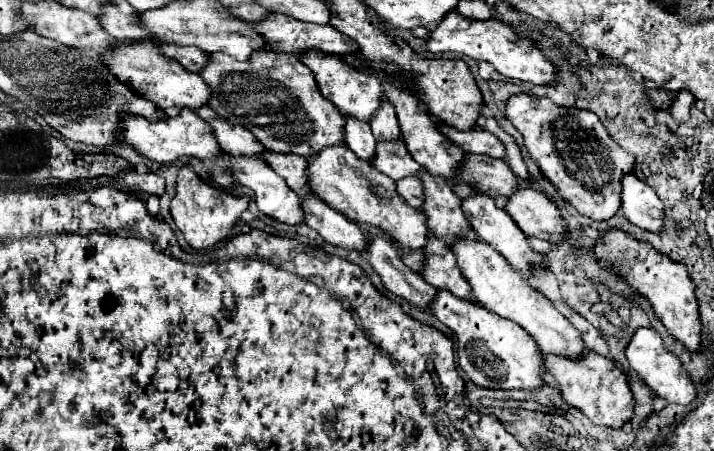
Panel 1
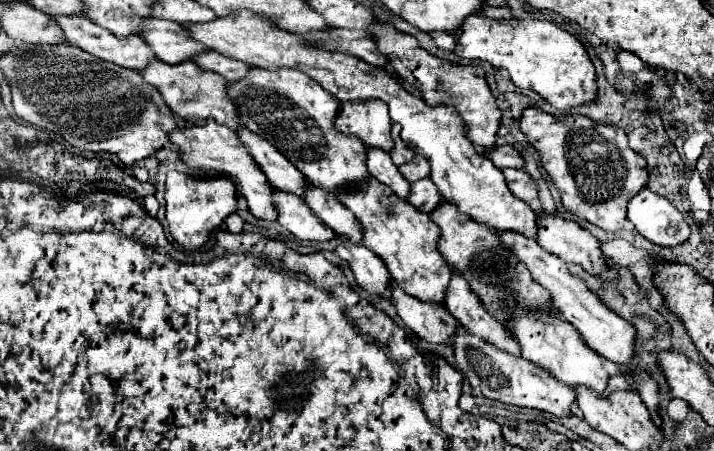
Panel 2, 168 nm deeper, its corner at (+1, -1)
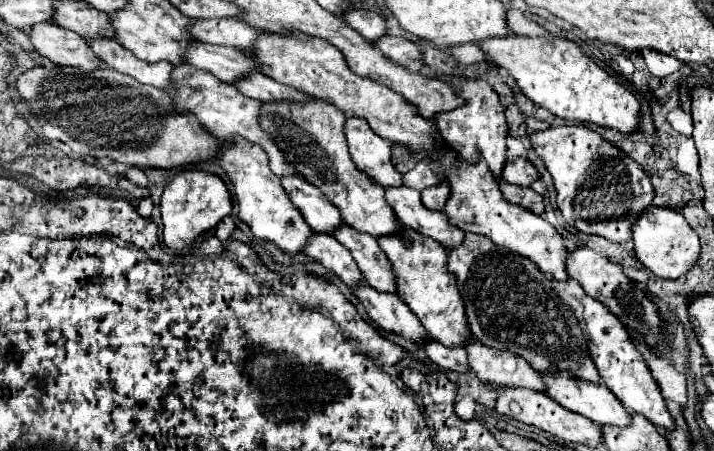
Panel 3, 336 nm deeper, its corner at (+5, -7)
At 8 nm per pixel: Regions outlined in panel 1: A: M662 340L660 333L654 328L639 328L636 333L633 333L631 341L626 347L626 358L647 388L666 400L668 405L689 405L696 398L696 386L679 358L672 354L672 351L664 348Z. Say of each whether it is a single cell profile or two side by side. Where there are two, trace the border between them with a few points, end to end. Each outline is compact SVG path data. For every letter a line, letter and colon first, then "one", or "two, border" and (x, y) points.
A: one

